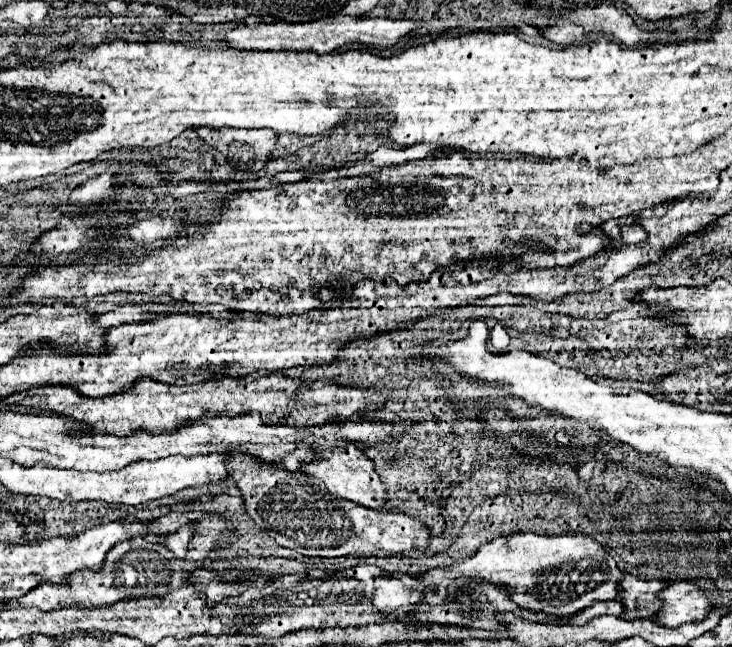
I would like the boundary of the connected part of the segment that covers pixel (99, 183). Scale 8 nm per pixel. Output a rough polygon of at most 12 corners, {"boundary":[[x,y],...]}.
{"boundary":[[101,174],[71,194],[71,204],[95,206],[115,194],[111,174]]}

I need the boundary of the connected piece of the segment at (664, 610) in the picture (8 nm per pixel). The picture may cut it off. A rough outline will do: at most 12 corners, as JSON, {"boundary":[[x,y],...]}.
{"boundary":[[695,582],[657,592],[653,622],[677,628],[703,620],[713,604]]}

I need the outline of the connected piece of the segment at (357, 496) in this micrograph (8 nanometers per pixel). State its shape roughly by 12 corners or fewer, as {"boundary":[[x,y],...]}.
{"boundary":[[339,446],[305,472],[327,490],[385,510],[387,490],[373,462]]}

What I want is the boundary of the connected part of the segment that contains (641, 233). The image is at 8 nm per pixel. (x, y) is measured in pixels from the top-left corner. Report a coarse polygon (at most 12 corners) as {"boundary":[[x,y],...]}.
{"boundary":[[637,223],[622,228],[627,244],[643,242],[645,231]]}

